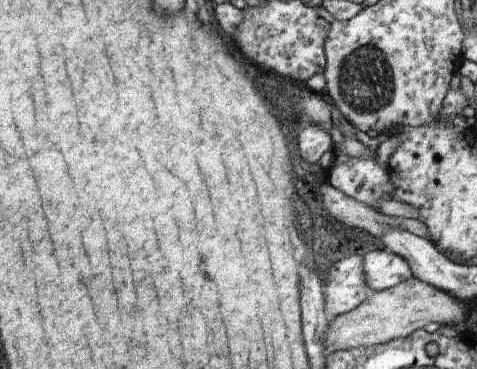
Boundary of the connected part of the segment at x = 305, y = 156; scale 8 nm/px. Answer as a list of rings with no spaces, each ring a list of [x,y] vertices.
[[[310,123],[298,136],[298,150],[303,163],[318,163],[322,155],[335,146],[331,135],[321,125]]]

